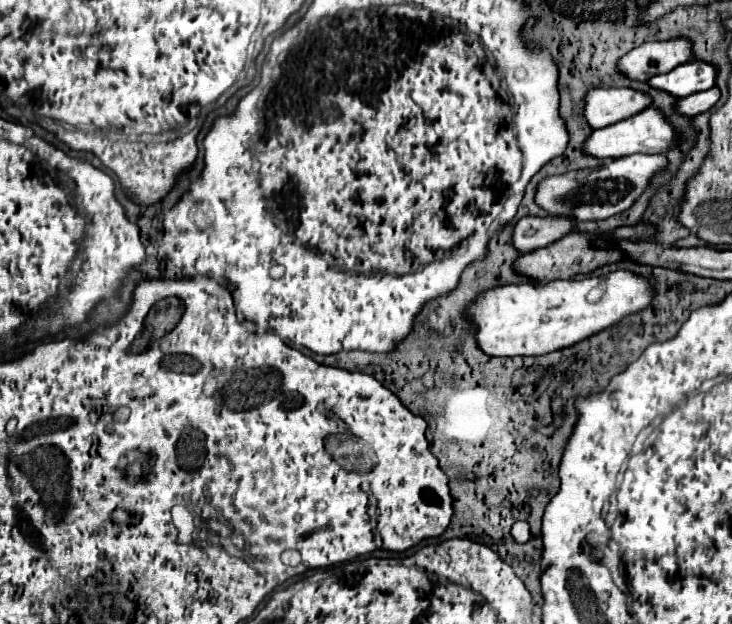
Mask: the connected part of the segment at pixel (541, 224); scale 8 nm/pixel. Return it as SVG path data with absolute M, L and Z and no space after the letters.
M524 216L516 222L512 232L512 246L524 254L538 248L544 248L562 236L566 236L572 230L574 220L570 218L558 218L558 216Z

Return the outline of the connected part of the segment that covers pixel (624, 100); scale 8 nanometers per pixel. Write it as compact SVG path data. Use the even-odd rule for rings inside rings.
M592 88L584 96L582 116L590 128L606 128L650 106L650 98L632 88Z

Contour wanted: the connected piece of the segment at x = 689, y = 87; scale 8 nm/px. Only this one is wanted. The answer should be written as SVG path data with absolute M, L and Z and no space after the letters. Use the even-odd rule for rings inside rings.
M690 60L686 64L676 66L668 74L658 74L648 80L648 84L656 90L668 92L674 98L684 98L694 92L702 92L714 86L716 78L716 68L700 62L700 60Z

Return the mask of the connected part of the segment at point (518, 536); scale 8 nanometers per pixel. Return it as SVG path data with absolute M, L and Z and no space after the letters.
M516 522L512 526L512 536L516 542L528 542L530 540L530 526L526 522Z

